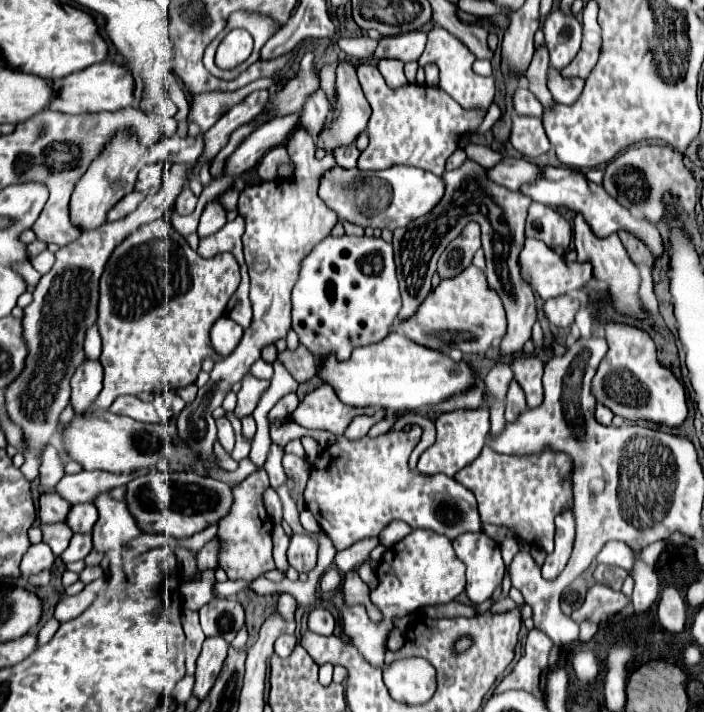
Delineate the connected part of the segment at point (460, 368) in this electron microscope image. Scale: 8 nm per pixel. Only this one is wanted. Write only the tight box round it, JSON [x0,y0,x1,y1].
[316,333,478,411]

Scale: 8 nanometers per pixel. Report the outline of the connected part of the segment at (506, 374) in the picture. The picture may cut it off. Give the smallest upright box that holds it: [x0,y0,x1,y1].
[482,361,512,433]

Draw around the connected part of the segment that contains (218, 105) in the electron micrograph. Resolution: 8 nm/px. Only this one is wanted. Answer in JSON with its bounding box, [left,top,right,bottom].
[188,77,276,133]

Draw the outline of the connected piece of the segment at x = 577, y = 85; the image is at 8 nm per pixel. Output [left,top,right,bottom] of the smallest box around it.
[548,67,582,103]

